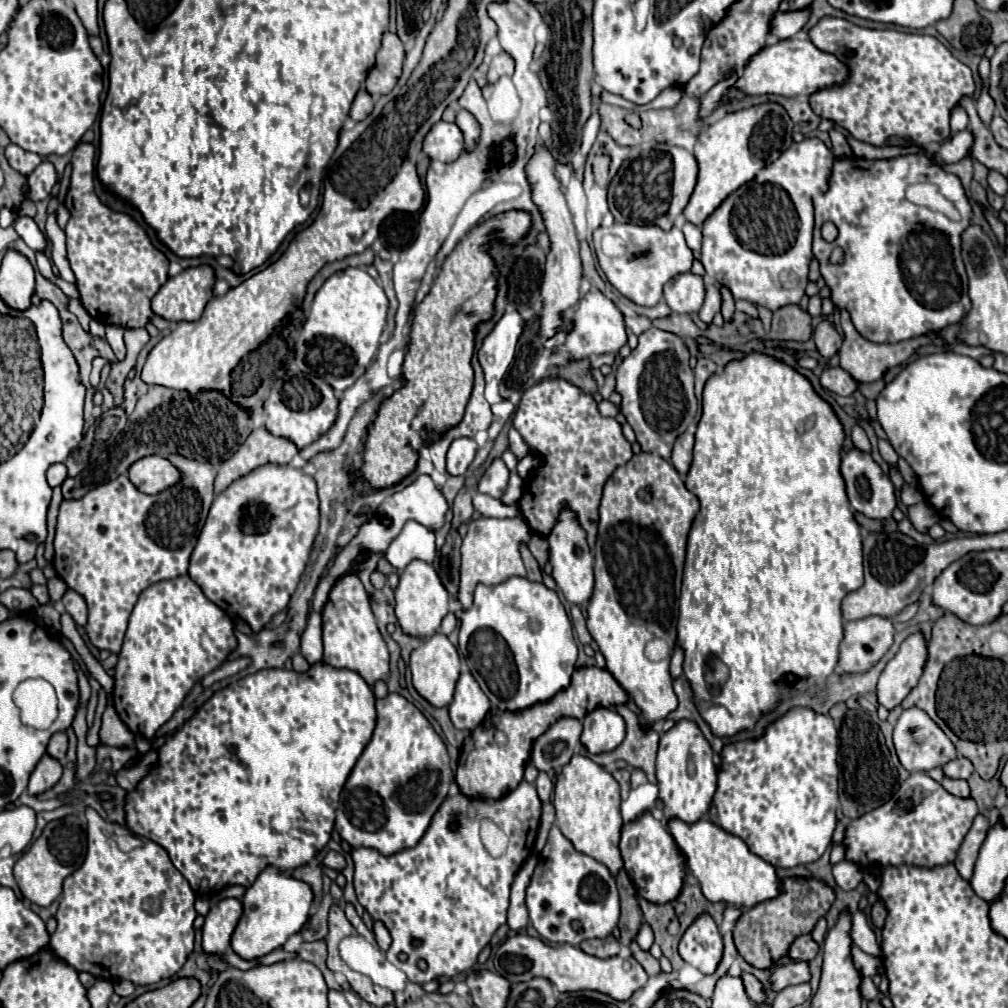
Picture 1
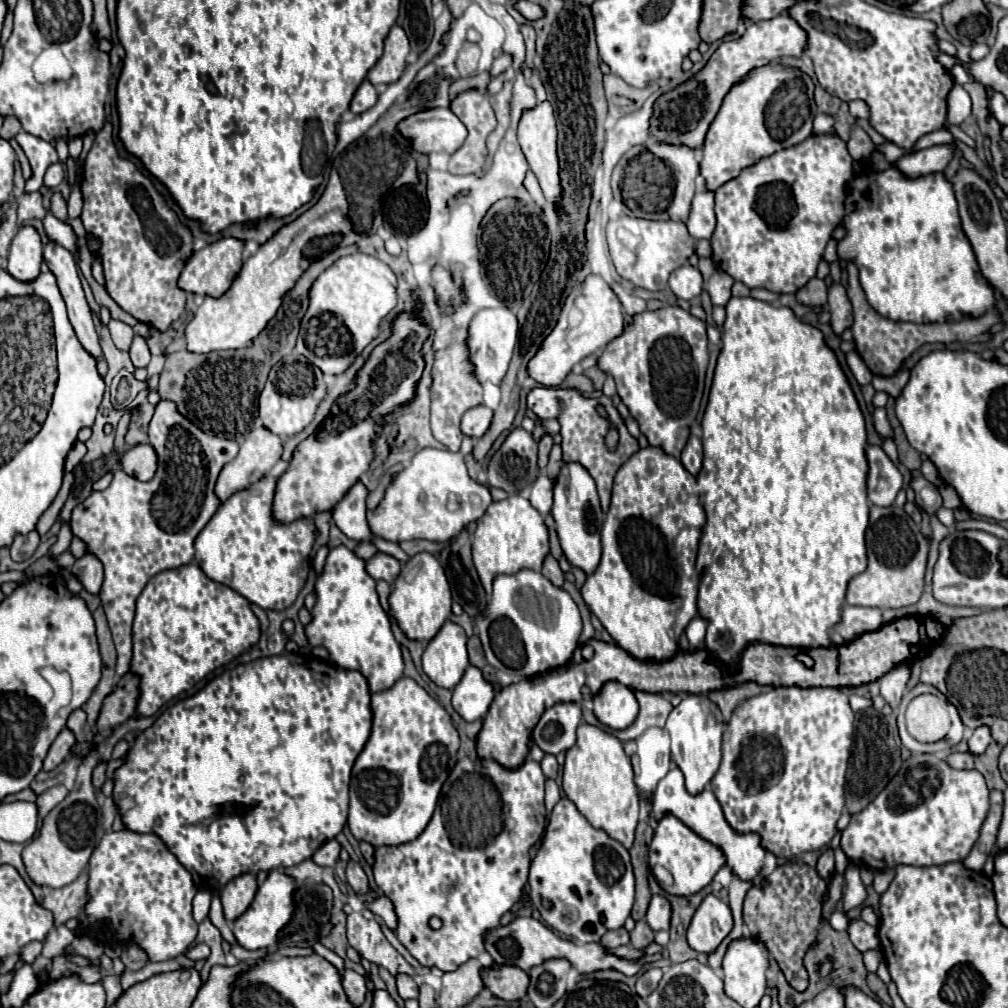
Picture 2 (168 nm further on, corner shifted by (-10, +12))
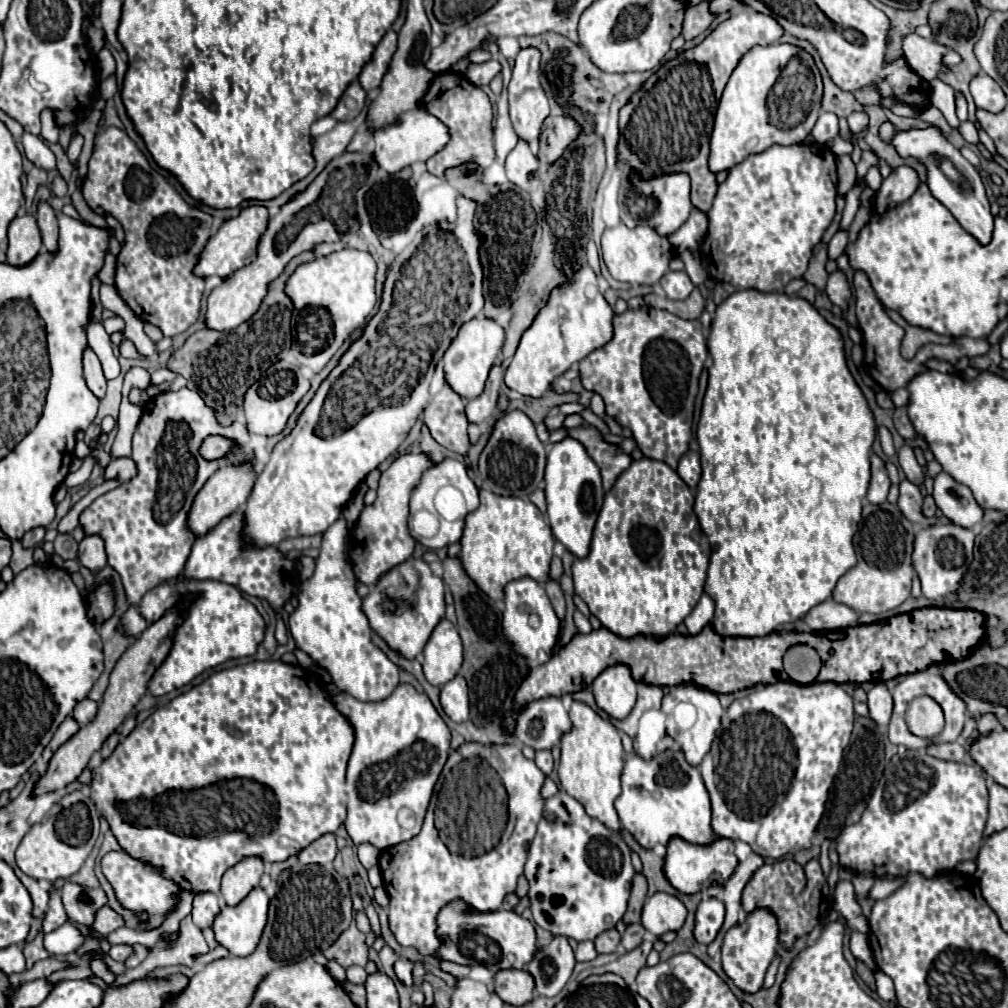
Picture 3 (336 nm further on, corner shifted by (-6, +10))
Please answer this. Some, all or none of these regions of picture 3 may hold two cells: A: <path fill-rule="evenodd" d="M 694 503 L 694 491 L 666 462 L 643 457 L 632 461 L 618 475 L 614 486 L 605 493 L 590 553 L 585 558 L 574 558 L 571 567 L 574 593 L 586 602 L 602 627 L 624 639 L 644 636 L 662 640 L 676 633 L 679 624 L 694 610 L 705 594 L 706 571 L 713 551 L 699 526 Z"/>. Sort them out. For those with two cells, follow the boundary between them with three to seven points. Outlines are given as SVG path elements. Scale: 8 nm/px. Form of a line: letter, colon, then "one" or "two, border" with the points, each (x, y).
A: one

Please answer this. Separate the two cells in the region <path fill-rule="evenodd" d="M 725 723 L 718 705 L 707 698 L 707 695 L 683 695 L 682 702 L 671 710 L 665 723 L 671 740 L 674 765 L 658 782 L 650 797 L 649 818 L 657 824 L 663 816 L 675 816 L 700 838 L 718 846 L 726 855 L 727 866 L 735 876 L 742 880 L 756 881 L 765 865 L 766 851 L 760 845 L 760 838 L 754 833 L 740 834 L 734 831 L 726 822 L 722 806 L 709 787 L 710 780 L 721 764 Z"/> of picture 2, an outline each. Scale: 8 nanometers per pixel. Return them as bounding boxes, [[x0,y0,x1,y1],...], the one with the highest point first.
[[666,695,725,795],[649,764,766,880]]

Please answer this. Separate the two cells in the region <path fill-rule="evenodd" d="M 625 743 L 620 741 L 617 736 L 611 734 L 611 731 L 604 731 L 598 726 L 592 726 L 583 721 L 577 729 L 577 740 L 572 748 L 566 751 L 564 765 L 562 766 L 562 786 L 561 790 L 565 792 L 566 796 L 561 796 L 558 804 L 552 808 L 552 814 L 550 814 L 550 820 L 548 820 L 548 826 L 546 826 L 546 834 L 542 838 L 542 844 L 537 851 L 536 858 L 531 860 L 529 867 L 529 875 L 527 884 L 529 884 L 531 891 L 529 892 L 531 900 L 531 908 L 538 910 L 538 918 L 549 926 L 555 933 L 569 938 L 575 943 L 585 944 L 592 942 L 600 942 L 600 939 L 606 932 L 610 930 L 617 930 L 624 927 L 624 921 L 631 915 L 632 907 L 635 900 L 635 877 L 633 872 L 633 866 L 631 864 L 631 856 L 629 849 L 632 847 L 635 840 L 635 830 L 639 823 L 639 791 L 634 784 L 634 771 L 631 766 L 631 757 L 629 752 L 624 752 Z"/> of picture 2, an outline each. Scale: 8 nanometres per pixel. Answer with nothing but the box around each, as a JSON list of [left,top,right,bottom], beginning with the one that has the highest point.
[[561,721,639,849],[527,796,635,944]]

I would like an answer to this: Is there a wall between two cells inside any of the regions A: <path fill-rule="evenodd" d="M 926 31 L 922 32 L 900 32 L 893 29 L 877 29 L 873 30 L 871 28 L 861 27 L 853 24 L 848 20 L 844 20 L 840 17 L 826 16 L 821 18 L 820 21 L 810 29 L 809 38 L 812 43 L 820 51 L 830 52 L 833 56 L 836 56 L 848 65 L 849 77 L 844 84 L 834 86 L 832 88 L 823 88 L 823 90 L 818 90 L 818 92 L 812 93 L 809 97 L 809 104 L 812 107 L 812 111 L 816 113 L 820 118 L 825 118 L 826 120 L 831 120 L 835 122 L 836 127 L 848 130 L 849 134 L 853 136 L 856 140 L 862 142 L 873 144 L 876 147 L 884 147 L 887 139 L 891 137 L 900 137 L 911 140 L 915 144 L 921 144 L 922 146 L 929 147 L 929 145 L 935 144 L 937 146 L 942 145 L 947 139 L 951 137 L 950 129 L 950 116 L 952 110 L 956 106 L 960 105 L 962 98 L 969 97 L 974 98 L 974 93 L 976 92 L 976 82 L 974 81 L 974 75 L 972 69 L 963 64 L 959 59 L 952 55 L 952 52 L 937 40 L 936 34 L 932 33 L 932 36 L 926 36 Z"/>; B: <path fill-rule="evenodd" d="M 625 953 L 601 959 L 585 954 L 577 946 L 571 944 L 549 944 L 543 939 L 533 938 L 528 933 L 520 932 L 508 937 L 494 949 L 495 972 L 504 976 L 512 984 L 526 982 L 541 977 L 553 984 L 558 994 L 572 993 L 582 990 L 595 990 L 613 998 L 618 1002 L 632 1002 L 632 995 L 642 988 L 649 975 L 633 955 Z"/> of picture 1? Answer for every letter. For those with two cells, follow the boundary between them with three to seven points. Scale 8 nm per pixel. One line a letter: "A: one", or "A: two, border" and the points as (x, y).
A: one
B: one

